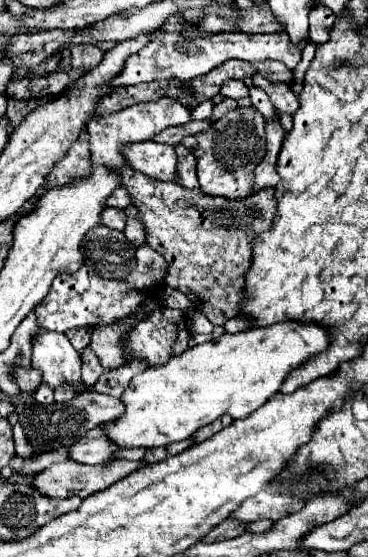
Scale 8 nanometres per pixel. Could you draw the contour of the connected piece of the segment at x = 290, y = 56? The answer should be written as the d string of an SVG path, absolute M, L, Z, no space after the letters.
M165 25L155 33L155 37L135 55L127 57L123 65L123 73L111 81L111 87L121 87L121 85L139 85L139 83L151 83L159 79L179 79L179 81L189 81L195 77L201 77L209 73L213 67L229 61L229 59L243 59L249 63L255 61L281 61L289 69L295 69L297 63L301 61L301 53L305 45L309 43L303 41L303 45L291 45L291 39L287 33L265 33L265 35L247 35L247 33L215 33L207 37L181 37L181 29L175 33L165 33Z

